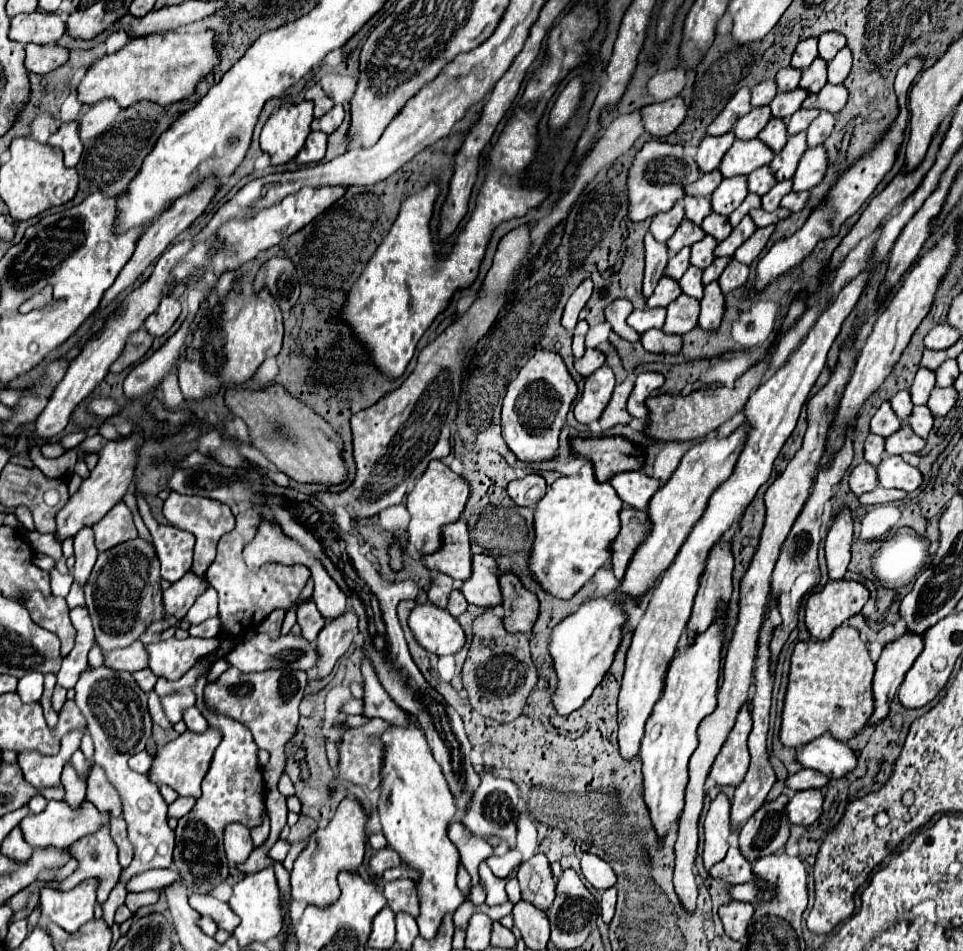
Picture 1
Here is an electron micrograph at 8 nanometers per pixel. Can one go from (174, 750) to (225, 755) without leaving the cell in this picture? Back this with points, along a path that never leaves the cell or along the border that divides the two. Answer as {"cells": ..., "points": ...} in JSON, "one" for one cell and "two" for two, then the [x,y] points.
{"cells":"two","points":[[196,800],[203,794],[202,780],[205,778],[210,762],[213,760],[213,755],[222,741],[221,732],[218,732],[217,728],[210,726]]}

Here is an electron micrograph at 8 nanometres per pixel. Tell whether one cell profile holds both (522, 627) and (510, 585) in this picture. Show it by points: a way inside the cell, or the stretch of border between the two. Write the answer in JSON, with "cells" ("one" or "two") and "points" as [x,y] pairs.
{"cells":"one","points":[[517,606]]}

